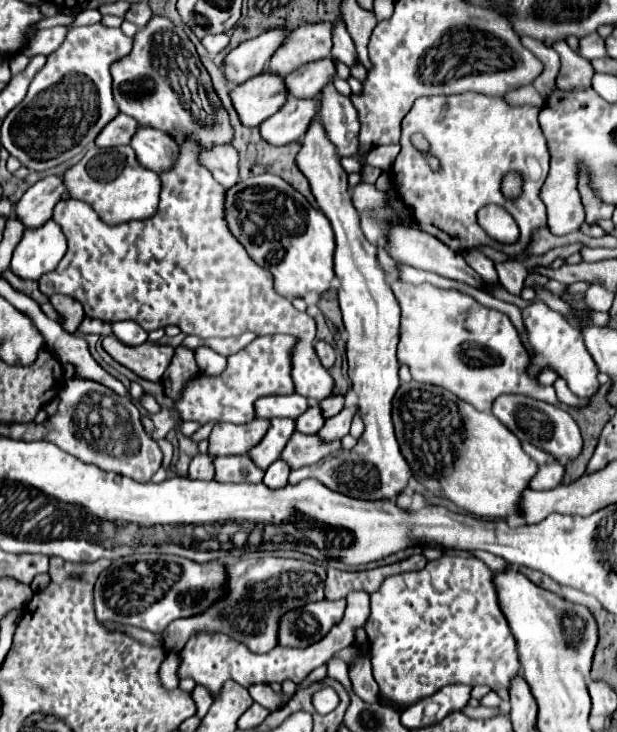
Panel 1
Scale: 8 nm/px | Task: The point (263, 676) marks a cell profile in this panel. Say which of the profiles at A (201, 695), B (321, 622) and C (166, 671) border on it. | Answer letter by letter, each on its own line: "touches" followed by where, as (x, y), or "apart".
A: touches (206, 688)
B: touches (322, 637)
C: touches (178, 666)

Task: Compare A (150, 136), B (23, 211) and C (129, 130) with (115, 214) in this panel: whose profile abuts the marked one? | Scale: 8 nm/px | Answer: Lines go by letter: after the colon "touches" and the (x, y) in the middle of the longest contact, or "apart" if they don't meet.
A: touches (140, 162)
B: touches (63, 184)
C: touches (110, 147)

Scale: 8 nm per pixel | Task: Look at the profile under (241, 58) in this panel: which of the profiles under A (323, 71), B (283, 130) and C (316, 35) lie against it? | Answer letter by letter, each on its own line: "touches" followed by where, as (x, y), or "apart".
A: apart
B: apart
C: touches (275, 50)

